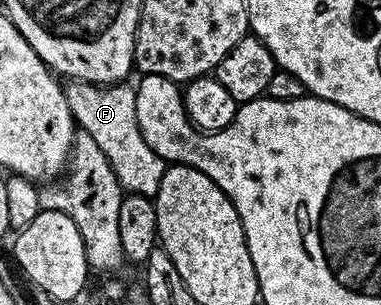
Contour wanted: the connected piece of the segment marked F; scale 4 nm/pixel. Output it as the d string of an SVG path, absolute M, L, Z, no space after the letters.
M71 81L65 85L63 92L77 127L97 142L102 153L108 158L122 189L127 193L140 193L141 196L152 198L157 195L168 164L144 142L136 118L137 89L133 85L128 85L126 82L95 85Z

